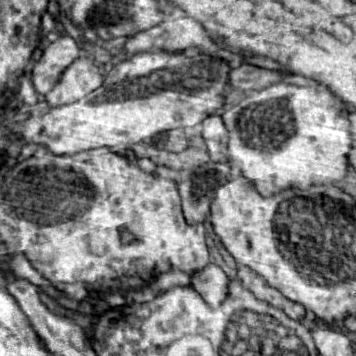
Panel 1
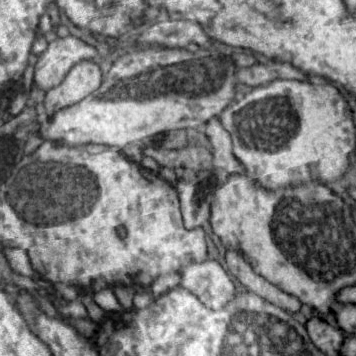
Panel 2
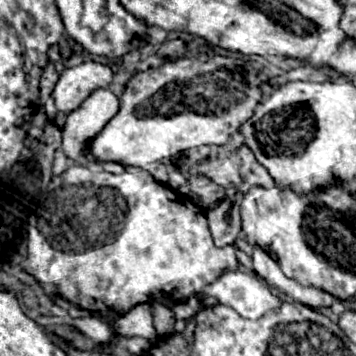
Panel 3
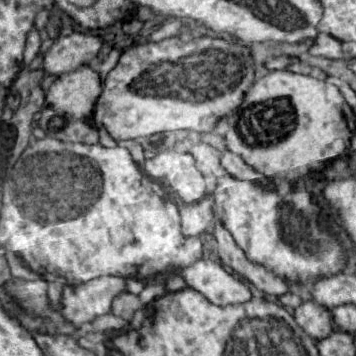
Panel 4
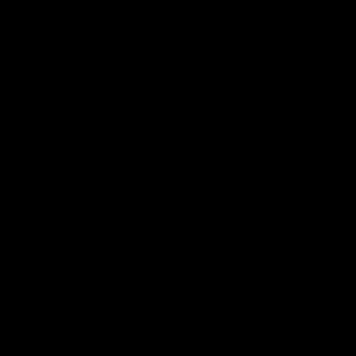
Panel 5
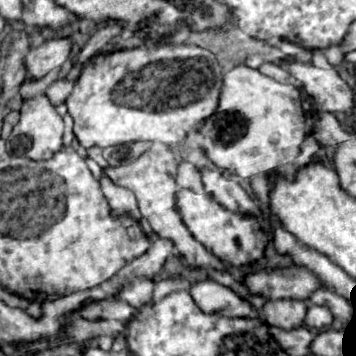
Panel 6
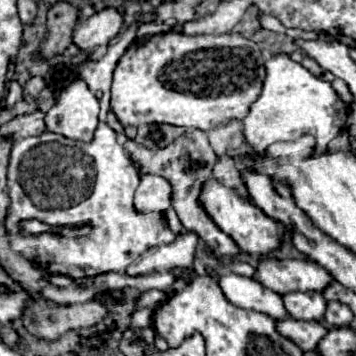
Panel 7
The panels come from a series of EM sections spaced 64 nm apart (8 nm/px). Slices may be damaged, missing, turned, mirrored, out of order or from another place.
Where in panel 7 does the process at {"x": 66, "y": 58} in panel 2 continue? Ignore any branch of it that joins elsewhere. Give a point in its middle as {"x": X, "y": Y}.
{"x": 101, "y": 28}

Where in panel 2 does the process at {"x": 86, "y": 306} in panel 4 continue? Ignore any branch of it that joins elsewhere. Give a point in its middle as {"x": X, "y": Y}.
{"x": 106, "y": 300}

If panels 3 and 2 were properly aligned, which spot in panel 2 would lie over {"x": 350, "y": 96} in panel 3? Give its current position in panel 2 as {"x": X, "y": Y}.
{"x": 333, "y": 95}

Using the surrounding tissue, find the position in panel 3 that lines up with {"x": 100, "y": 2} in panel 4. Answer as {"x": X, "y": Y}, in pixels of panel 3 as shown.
{"x": 109, "y": 26}

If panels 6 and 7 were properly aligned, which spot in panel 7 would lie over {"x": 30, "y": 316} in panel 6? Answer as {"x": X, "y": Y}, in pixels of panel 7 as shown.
{"x": 53, "y": 294}

